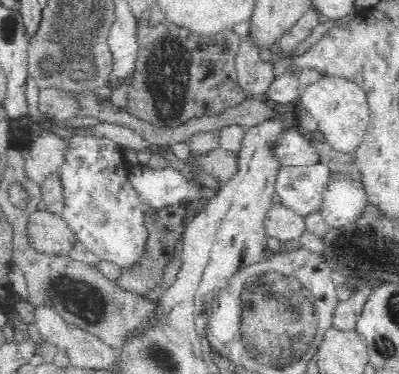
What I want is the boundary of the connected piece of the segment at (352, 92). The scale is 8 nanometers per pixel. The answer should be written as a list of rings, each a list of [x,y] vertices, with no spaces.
[[[322,73],[318,81],[300,88],[298,105],[318,122],[318,129],[326,138],[326,143],[341,153],[354,153],[362,142],[369,119],[367,95],[360,84],[336,74]]]

